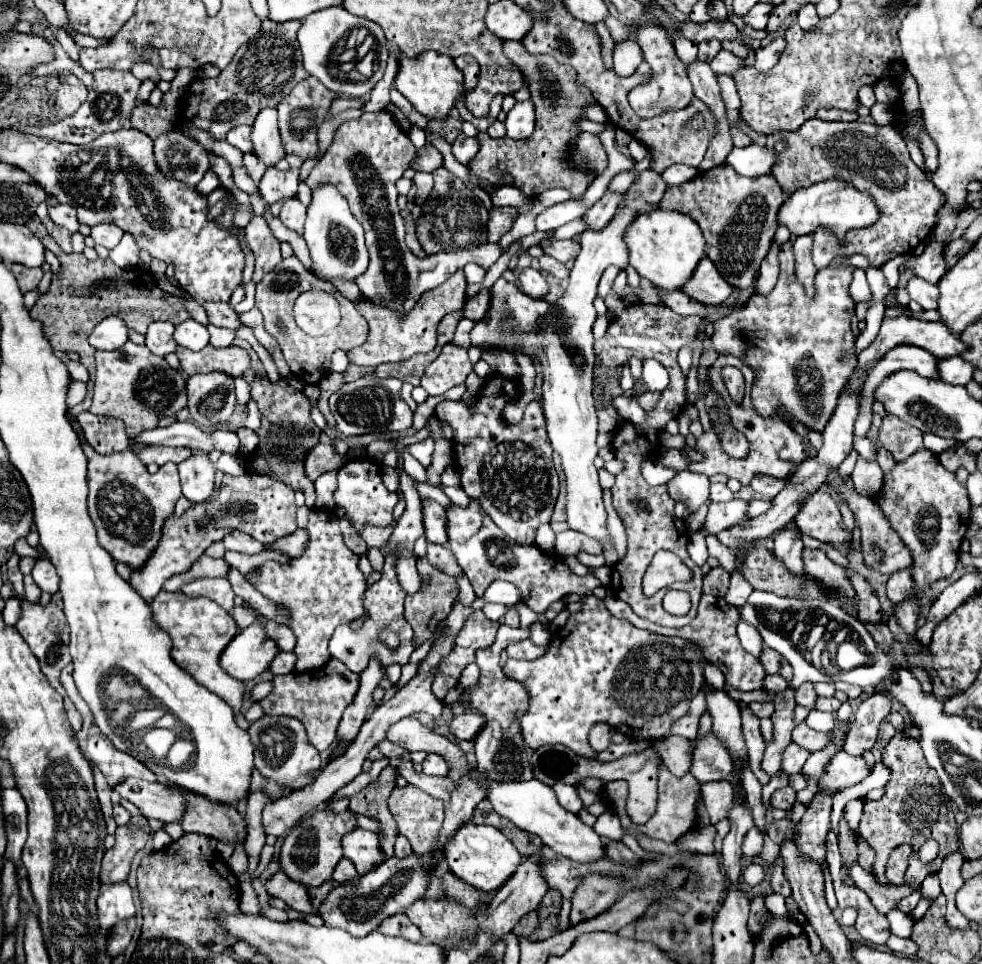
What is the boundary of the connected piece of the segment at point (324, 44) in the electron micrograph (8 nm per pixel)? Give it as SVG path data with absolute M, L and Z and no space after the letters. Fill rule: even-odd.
M335 6L335 8L331 8L331 10L321 10L319 14L311 14L311 18L305 18L305 20L303 20L303 26L301 26L301 30L299 30L299 46L301 46L305 70L307 70L311 76L319 78L329 90L333 90L333 92L337 92L337 94L341 94L341 96L365 98L365 96L373 90L373 86L383 78L383 66L385 66L385 60L387 60L387 40L385 40L385 36L383 36L381 26L379 26L379 24L373 24L373 22L367 22L365 18L359 18L359 16L349 14L349 12L347 12L345 8L341 8L341 6ZM353 28L367 28L367 30L377 38L381 50L379 50L379 60L377 60L377 66L375 66L375 72L373 72L371 78L367 78L365 82L343 84L343 82L339 82L337 78L333 78L333 76L329 74L329 56L331 56L335 44L337 44L349 30L353 30Z

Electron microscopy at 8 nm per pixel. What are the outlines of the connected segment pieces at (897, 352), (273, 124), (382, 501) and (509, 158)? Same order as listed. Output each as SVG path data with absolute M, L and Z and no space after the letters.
M895 346L895 350L891 350L891 354L887 354L887 358L883 358L883 362L879 362L879 366L875 366L875 370L865 380L865 386L861 392L863 402L861 402L859 418L855 422L855 436L865 436L871 426L875 390L887 376L899 370L913 370L919 376L931 378L931 380L939 378L937 358L933 354L927 354L925 350L919 350L917 346Z
M267 108L261 110L255 124L253 124L253 134L251 134L251 142L253 142L253 154L267 166L275 166L279 160L285 158L285 148L279 136L279 128L277 128L277 110Z
M361 456L351 458L343 468L337 470L337 490L335 490L335 502L337 506L345 508L345 516L351 520L357 534L361 534L363 526L389 526L393 522L393 508L399 500L397 494L391 494L383 480L381 480L381 466L379 462Z
M505 42L503 52L507 52L507 58L511 58L525 76L525 84L531 92L531 102L535 104L535 132L525 140L511 140L511 138L489 138L485 132L479 134L481 150L479 154L469 162L469 170L481 180L493 186L497 190L507 182L507 176L511 176L513 186L521 190L523 196L533 198L535 194L541 194L545 190L563 188L571 192L571 198L581 198L589 184L595 180L595 172L583 172L575 168L569 160L569 148L577 134L583 130L577 126L579 120L587 118L583 114L583 108L593 104L591 90L577 84L577 72L569 64L557 62L553 56L543 54L535 56L529 54L521 42Z

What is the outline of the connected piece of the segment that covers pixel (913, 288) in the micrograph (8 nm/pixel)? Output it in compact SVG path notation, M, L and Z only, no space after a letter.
M911 278L907 292L911 300L919 302L925 310L937 310L937 300L939 300L939 288L935 284L923 282L923 278Z

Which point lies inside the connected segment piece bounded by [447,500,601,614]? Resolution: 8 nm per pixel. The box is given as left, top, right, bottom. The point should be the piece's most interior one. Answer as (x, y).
(485, 554)

